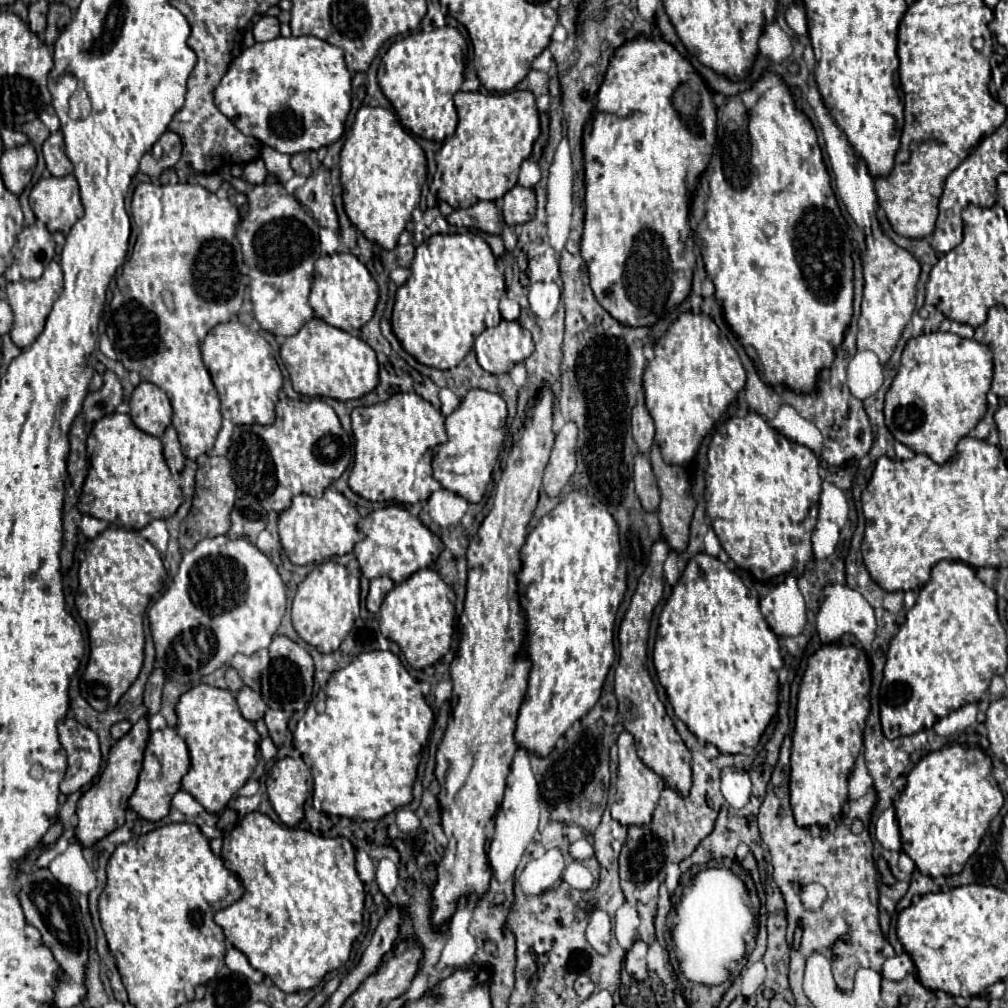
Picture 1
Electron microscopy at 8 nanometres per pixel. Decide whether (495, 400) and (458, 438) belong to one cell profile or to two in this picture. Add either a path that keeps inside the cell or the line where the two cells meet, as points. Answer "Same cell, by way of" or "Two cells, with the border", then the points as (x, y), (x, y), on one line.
Same cell, by way of (481, 412), (471, 412), (461, 438)

